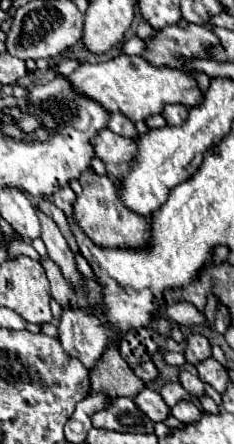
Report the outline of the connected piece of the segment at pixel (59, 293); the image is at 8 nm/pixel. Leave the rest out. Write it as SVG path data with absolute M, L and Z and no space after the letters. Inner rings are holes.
M45 257L43 259L43 267L45 267L45 273L47 273L47 279L51 283L51 297L61 305L61 307L67 307L69 301L71 301L71 295L73 295L73 289L71 285L67 285L59 265L55 265L51 261L51 257Z

